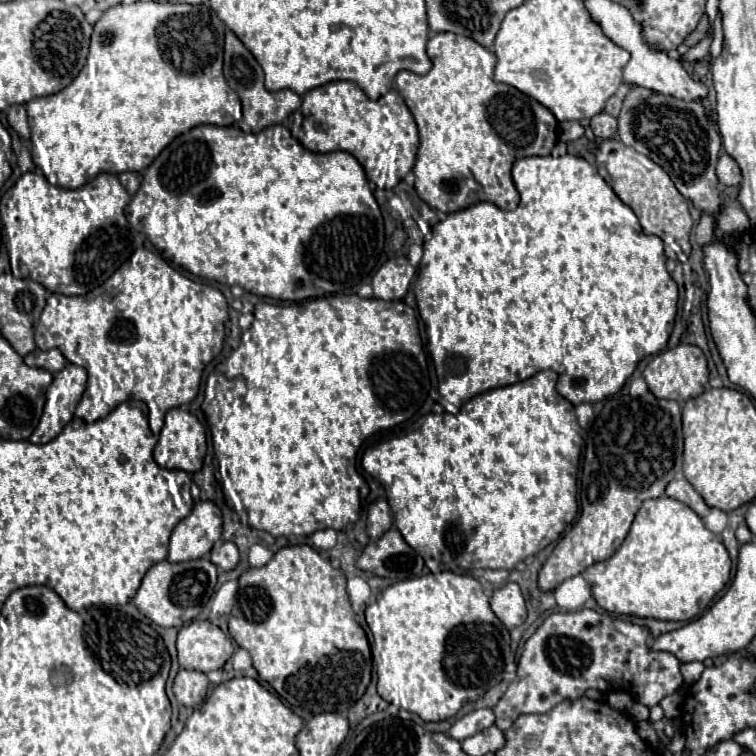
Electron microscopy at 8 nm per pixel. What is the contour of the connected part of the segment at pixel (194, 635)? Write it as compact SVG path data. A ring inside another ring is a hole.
M194 620L182 626L176 648L180 668L198 672L220 670L234 652L232 640L208 620Z

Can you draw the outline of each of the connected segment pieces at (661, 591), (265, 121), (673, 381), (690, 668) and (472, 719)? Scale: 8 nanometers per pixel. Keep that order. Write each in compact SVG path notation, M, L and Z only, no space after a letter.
M660 496L654 500L644 500L622 546L608 560L588 566L582 576L588 580L598 606L612 614L688 622L700 616L712 598L726 586L730 566L732 562L720 536L710 532L690 506L668 496Z
M226 30L224 38L224 78L228 86L238 94L240 104L242 104L241 129L246 132L260 132L268 126L280 124L284 118L288 118L298 106L300 106L300 96L292 90L278 90L278 92L268 92L264 88L264 74L252 52L238 40L238 36L230 30Z
M680 344L676 348L668 348L660 354L656 354L650 364L646 366L644 370L644 380L650 388L650 392L656 396L656 398L668 398L668 400L676 400L676 402L686 402L688 398L696 398L704 392L704 388L708 386L708 364L706 364L706 356L704 352L694 346L694 344Z
M682 662L680 664L680 672L682 672L686 684L694 684L700 678L702 670L704 670L702 662Z
M480 708L480 710L472 710L470 714L462 716L460 720L456 720L452 724L452 728L448 730L448 734L456 740L464 740L468 736L474 736L486 728L490 728L494 724L496 716L492 712L492 708Z

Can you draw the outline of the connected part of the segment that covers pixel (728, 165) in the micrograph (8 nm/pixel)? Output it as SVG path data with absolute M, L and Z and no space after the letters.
M722 154L720 160L718 160L718 166L716 166L716 176L722 184L726 186L738 186L742 176L740 176L740 168L736 166L736 162L728 156L728 154Z

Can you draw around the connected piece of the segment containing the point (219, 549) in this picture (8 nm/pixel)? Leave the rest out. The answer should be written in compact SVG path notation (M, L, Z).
M218 540L212 548L212 564L222 570L232 570L238 564L238 548L234 542Z

